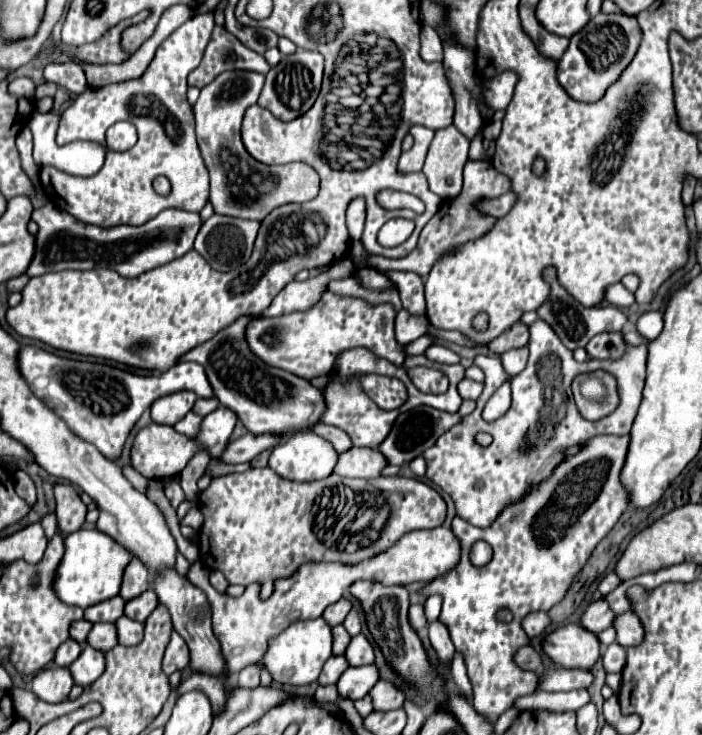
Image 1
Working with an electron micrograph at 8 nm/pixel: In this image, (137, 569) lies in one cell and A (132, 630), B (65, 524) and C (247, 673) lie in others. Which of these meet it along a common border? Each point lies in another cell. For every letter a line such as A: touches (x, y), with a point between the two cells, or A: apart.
A: apart
B: apart
C: apart

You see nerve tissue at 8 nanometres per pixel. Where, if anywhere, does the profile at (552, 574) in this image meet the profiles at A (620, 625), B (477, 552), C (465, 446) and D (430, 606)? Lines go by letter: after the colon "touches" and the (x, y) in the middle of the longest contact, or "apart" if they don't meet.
A: apart
B: touches (470, 550)
C: touches (509, 505)
D: touches (441, 603)

